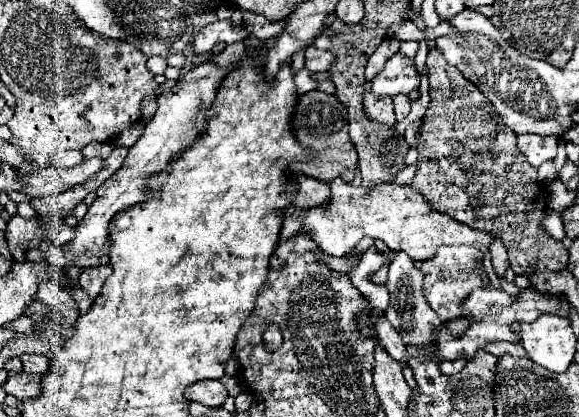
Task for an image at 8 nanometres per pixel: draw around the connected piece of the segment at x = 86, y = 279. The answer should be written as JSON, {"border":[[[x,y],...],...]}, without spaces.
{"border":[[[97,265],[97,267],[85,267],[79,276],[79,286],[83,288],[91,299],[95,299],[97,295],[101,295],[101,287],[105,283],[105,279],[111,275],[111,267],[109,265]]]}

